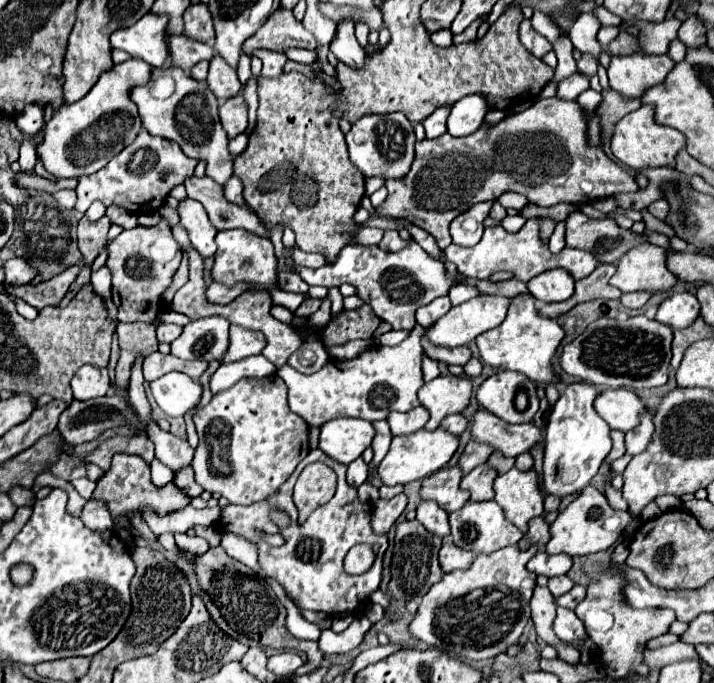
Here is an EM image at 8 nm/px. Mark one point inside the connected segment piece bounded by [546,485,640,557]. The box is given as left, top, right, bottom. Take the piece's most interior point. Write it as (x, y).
(588, 525)

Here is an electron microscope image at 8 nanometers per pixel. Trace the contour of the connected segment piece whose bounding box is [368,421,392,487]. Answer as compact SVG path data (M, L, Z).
M376 421L374 429L376 429L376 437L372 441L374 457L370 461L370 479L368 479L368 483L374 485L374 487L380 487L382 481L380 481L380 477L376 473L376 467L382 461L382 457L388 453L388 447L390 447L390 441L392 441L392 433L390 433L390 427L388 427L388 421Z

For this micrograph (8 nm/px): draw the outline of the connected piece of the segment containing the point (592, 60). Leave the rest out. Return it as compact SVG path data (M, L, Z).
M582 53L582 59L578 61L578 71L592 77L592 75L596 75L596 65L598 65L596 57L592 57L590 53Z

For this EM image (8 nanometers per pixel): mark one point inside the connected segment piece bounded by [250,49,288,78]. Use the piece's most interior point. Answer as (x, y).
(272, 62)

